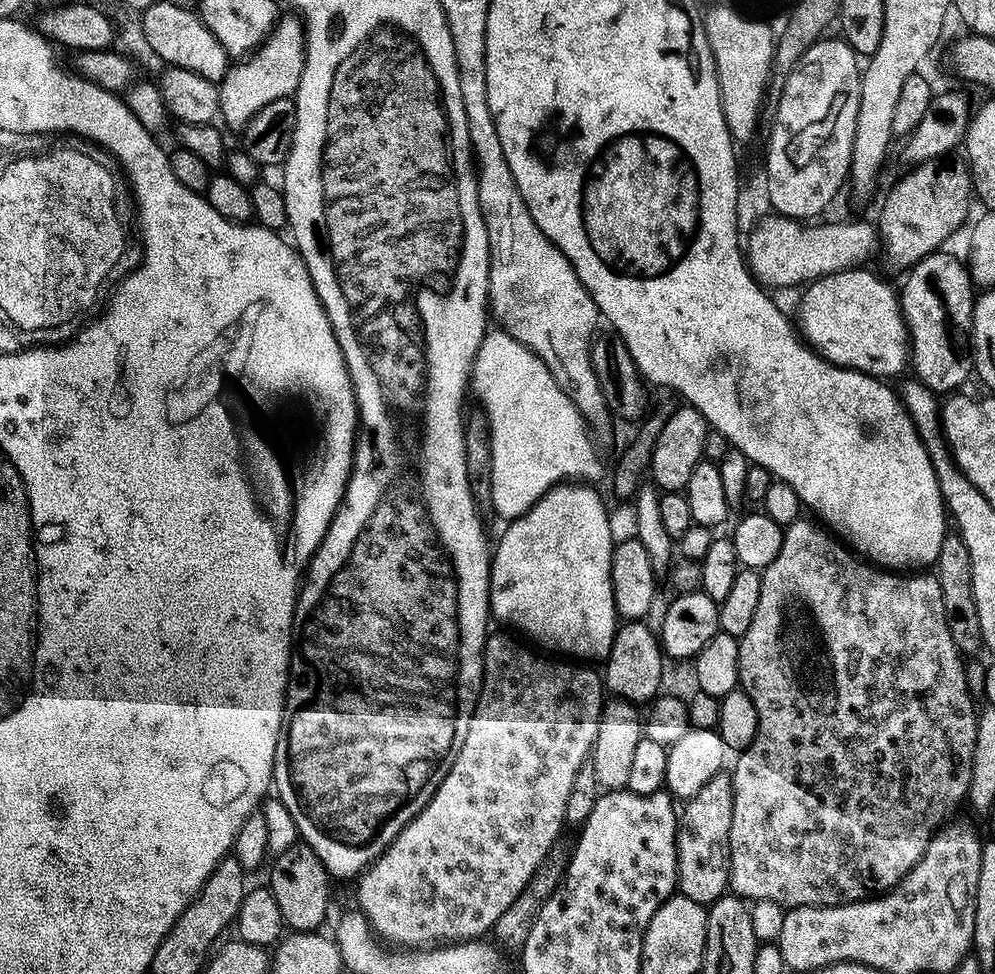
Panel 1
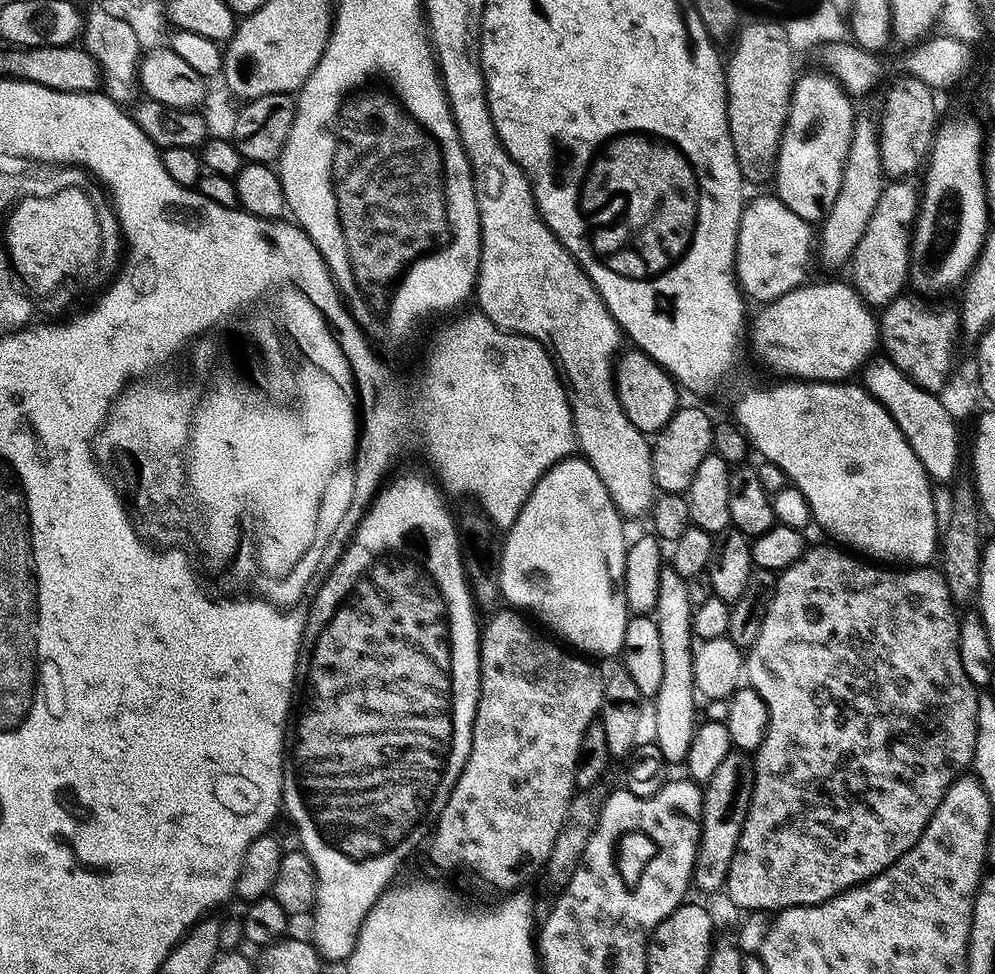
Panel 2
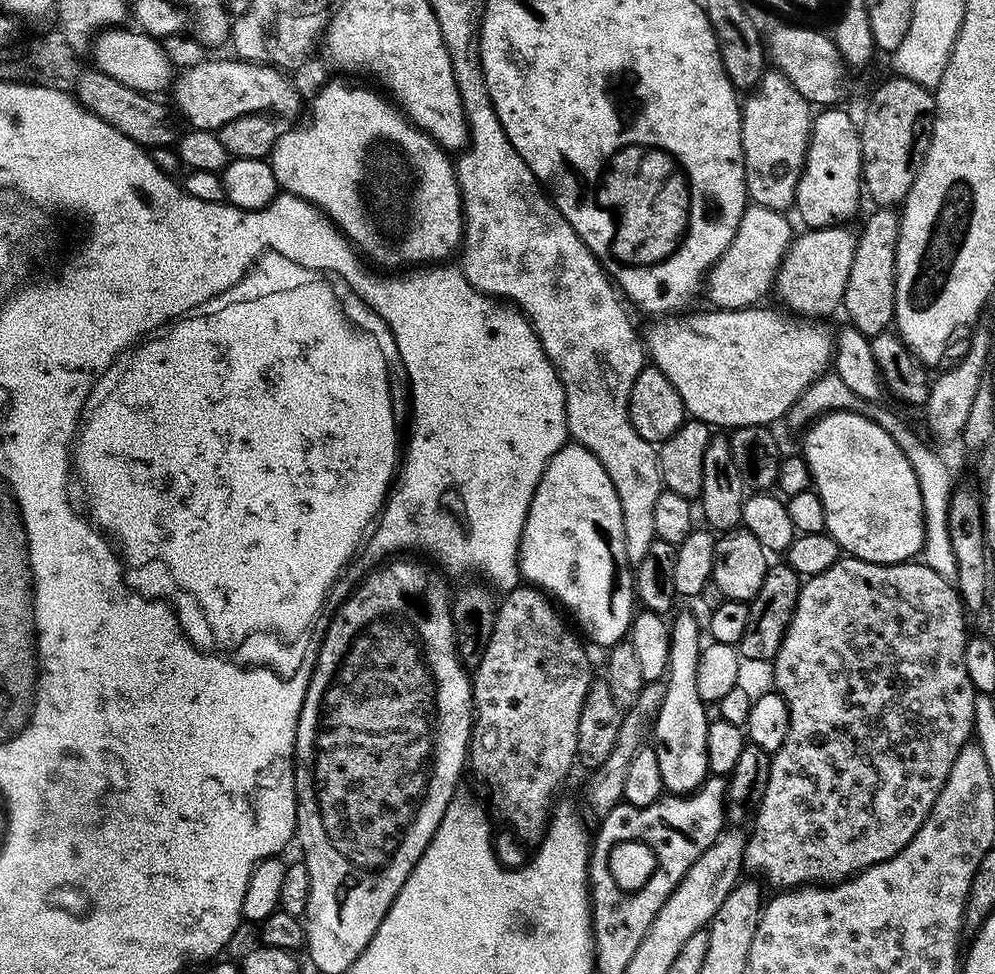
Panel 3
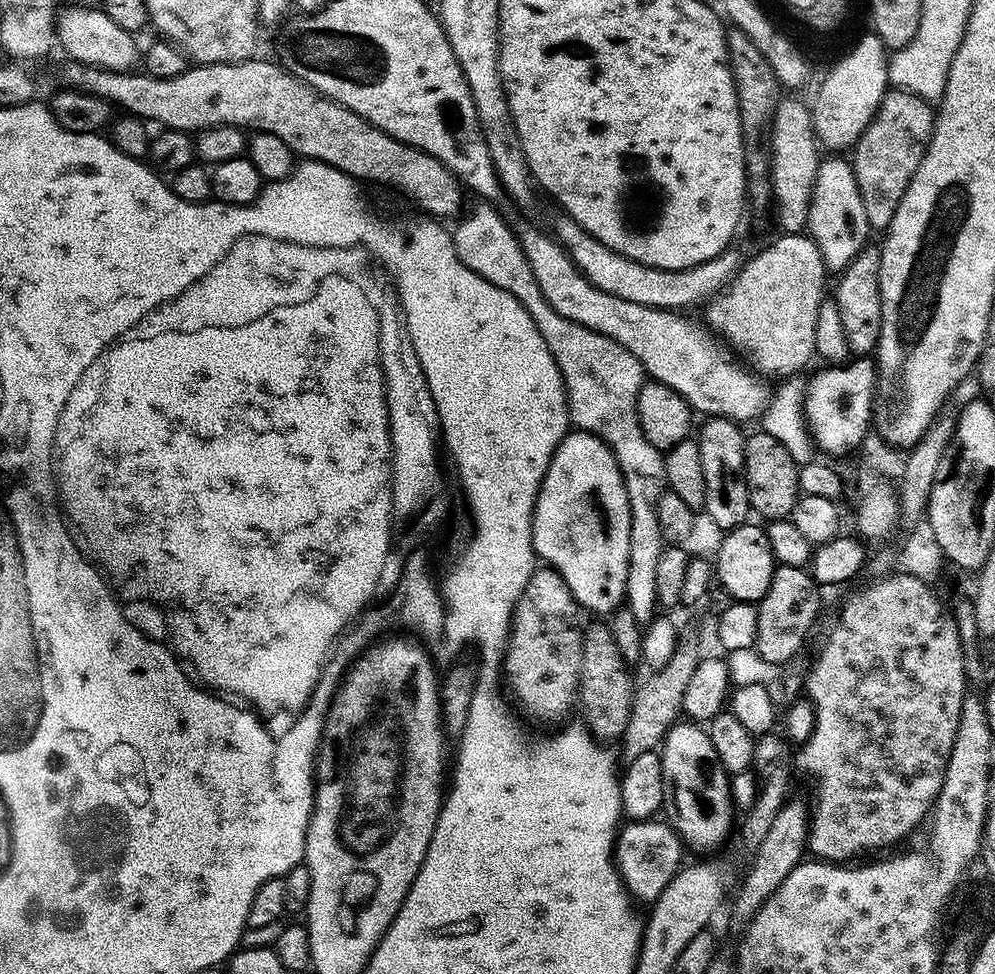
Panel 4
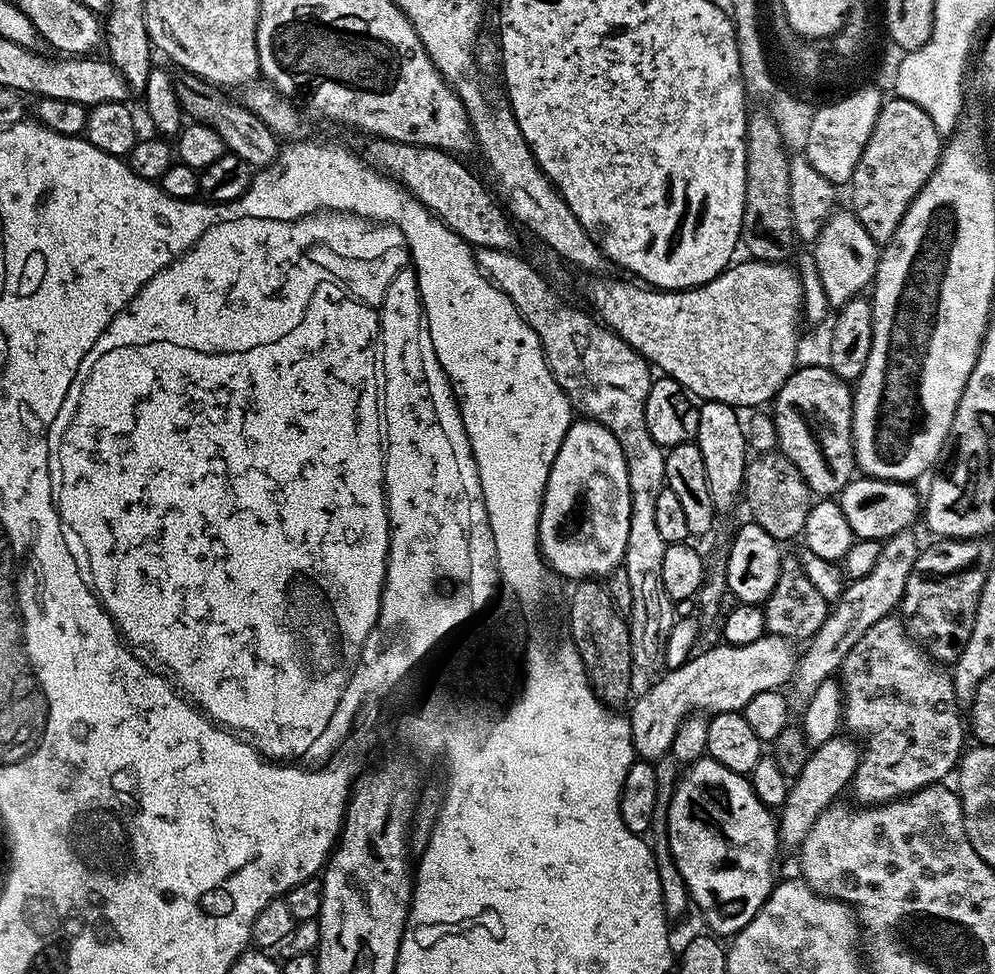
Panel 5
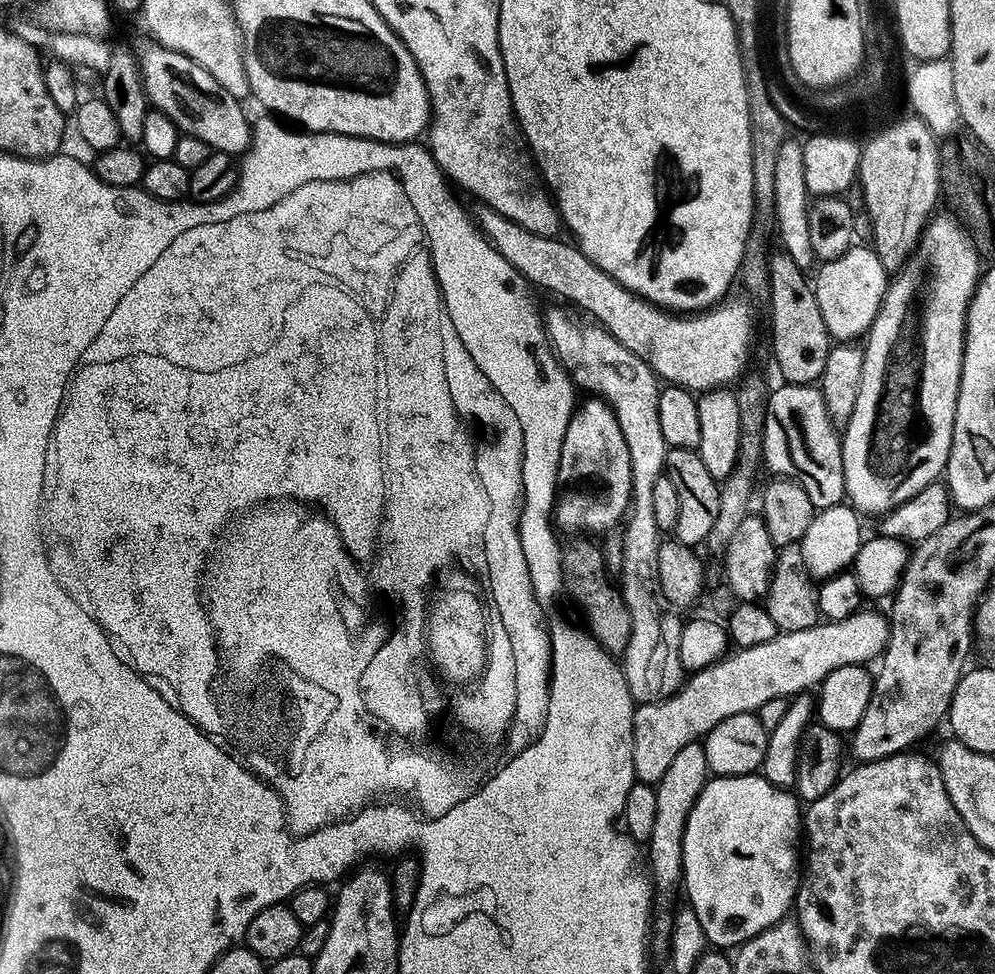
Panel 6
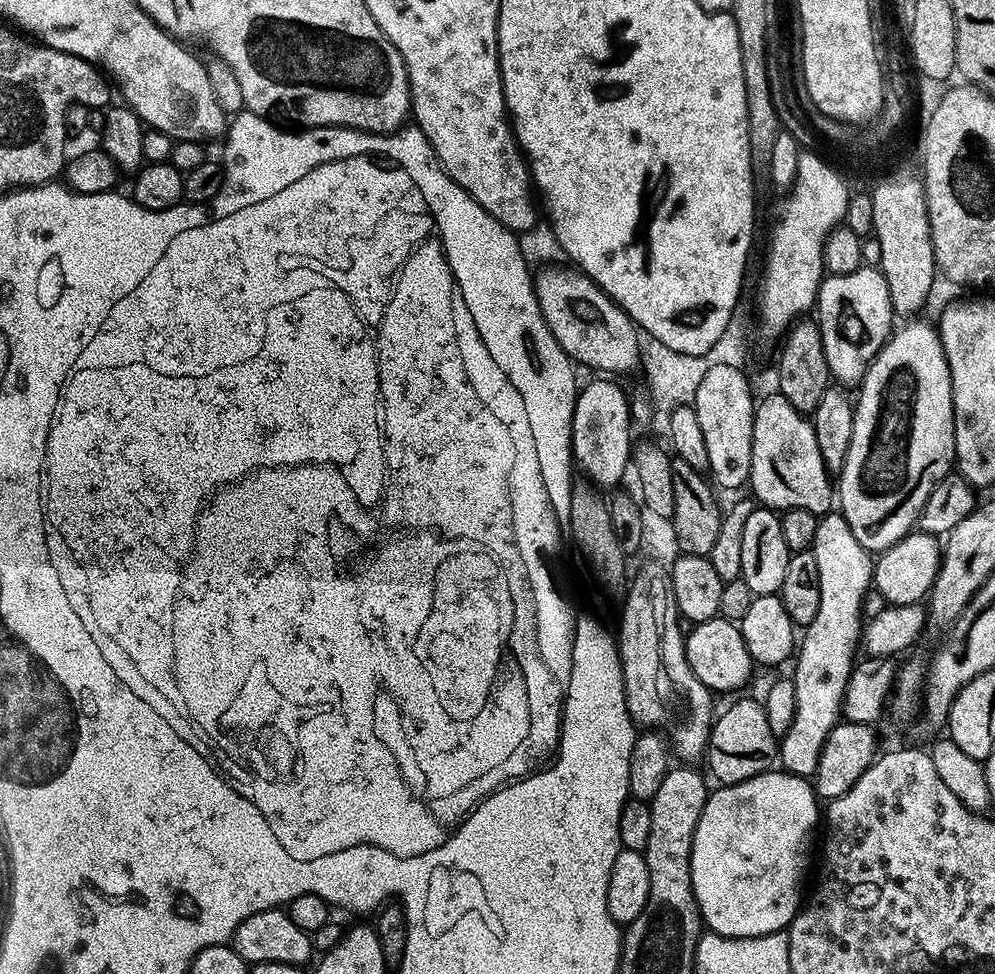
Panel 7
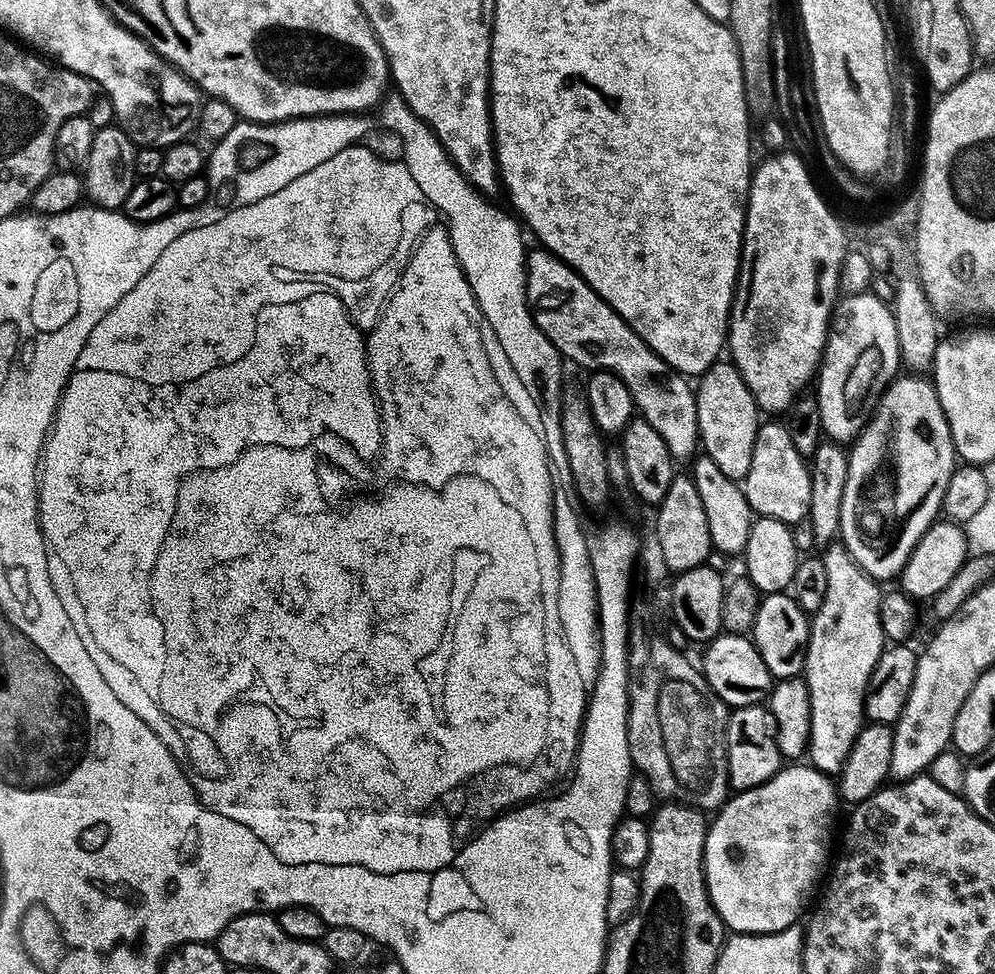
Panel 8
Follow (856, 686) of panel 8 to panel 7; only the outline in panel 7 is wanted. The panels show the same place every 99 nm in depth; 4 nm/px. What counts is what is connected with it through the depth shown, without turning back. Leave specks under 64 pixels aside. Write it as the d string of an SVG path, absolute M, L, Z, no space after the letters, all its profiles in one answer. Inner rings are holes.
M832 510L818 519L818 534L814 534L814 542L810 551L818 558L818 582L822 582L822 606L818 606L818 618L810 622L804 629L804 641L798 644L798 655L795 657L796 673L791 677L796 695L796 713L790 730L778 744L778 760L783 771L791 772L793 776L805 778L815 777L818 758L824 749L826 738L842 720L844 695L852 669L857 663L855 648L861 643L863 600L868 590L874 584L874 556L867 552L854 538L854 530L846 522L839 511Z

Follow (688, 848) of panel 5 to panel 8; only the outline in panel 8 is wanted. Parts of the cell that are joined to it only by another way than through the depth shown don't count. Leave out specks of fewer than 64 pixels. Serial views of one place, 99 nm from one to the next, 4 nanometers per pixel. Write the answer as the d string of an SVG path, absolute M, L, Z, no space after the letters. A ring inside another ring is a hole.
M792 762L766 782L729 795L711 817L704 843L704 877L708 896L725 929L736 934L780 932L801 919L800 911L809 907L830 864L828 847L832 844L832 815L838 805L838 788L828 780L831 779L817 768Z

